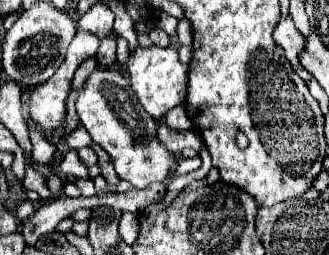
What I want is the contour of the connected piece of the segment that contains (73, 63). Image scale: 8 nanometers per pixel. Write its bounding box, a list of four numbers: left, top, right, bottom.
[27,33,97,131]

